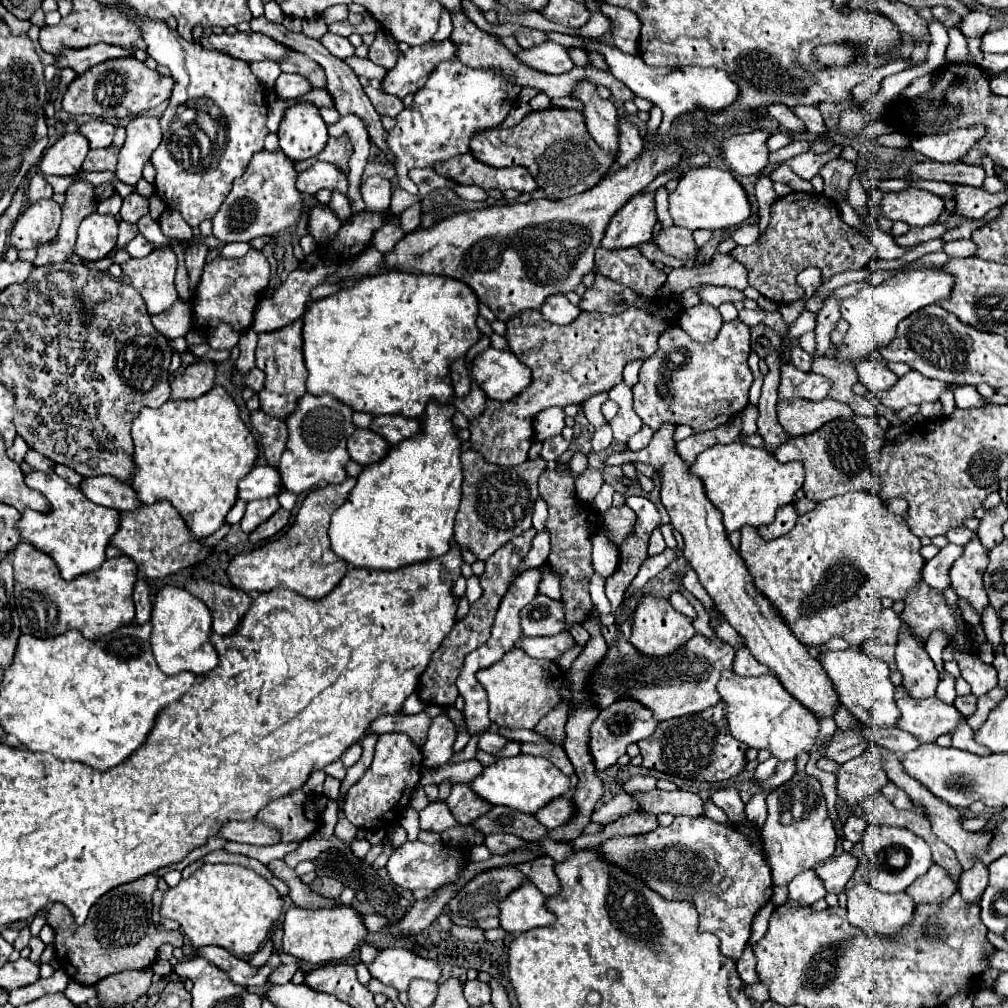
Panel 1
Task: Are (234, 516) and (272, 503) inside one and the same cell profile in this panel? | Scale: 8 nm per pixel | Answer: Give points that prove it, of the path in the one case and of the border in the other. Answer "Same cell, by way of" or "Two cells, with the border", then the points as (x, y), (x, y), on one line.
Two cells, with the border (240, 524), (246, 509), (246, 504)

